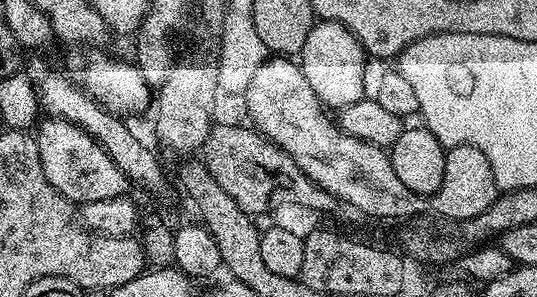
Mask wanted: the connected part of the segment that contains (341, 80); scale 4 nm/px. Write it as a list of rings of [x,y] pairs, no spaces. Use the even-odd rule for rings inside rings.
[[[321,20],[315,22],[306,37],[306,43],[303,44],[303,51],[298,54],[298,63],[316,97],[327,108],[341,109],[365,98],[364,87],[366,85],[366,63],[368,63],[368,57],[353,33],[348,28],[342,27],[340,23]]]

